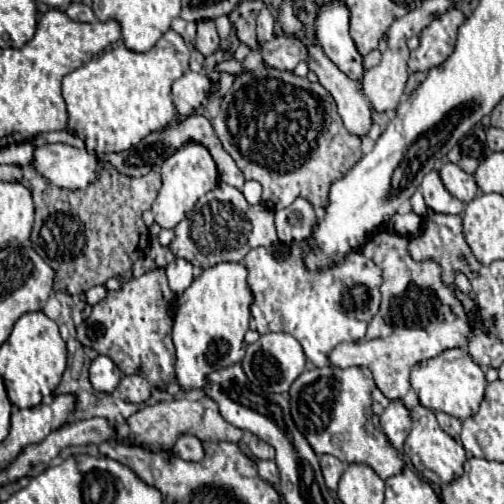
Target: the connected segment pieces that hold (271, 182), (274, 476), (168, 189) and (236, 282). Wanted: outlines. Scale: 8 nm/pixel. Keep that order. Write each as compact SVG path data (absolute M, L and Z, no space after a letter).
M259 68L237 76L221 100L219 114L213 118L213 128L225 152L235 160L245 178L257 180L263 186L263 204L269 210L283 210L291 206L295 198L305 198L317 208L325 206L329 184L341 178L363 156L361 138L345 128L341 116L337 116L333 96L319 82L311 84L307 78L299 78L293 72Z
M259 460L259 462L257 462L257 470L259 470L259 476L261 476L265 482L277 486L279 472L277 472L275 462L271 462L271 460Z
M187 142L185 146L175 150L163 162L161 176L163 176L163 186L161 186L161 190L153 202L153 208L151 208L155 214L155 222L161 228L175 228L187 216L187 212L195 206L195 202L201 196L205 196L205 192L213 190L219 182L215 160L211 158L209 150L199 142Z
M225 262L209 270L203 270L203 274L193 280L193 284L185 290L179 302L181 306L173 324L173 342L177 350L177 362L175 362L177 384L183 390L207 390L209 386L207 376L211 372L239 364L245 354L243 338L245 338L245 332L249 330L249 304L251 304L251 292L245 282L245 266L235 262Z

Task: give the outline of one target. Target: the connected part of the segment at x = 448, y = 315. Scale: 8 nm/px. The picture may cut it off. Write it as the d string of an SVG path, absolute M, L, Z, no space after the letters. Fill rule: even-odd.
M381 230L365 248L363 256L373 260L383 270L381 308L369 322L367 336L357 342L343 342L329 354L329 364L335 368L365 366L371 370L375 386L389 400L401 400L409 392L409 372L421 362L441 354L447 348L465 348L465 336L469 332L467 318L455 316L453 308L461 308L459 300L441 284L441 268L427 262L411 260L407 252L407 238Z

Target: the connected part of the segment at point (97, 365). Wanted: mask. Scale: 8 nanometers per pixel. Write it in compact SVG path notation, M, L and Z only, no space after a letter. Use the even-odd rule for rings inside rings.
M97 356L89 368L89 382L95 392L111 394L121 382L121 372L109 356Z

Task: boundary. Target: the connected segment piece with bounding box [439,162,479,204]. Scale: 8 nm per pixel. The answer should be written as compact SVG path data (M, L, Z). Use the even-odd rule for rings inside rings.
M451 162L441 164L439 176L441 176L441 182L445 184L445 188L465 204L471 202L479 194L479 188L477 188L473 176L463 172L457 164L451 164Z

